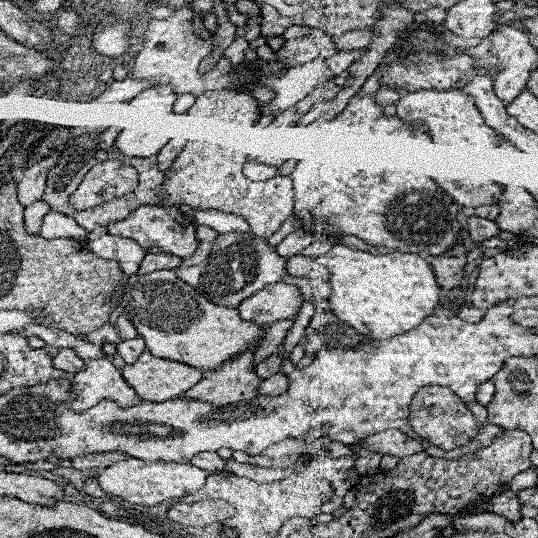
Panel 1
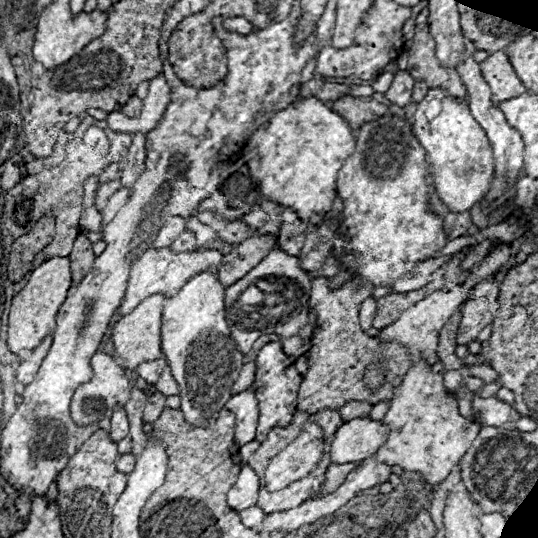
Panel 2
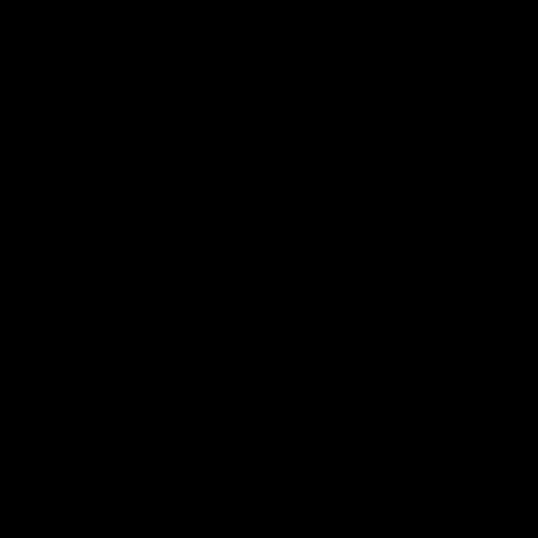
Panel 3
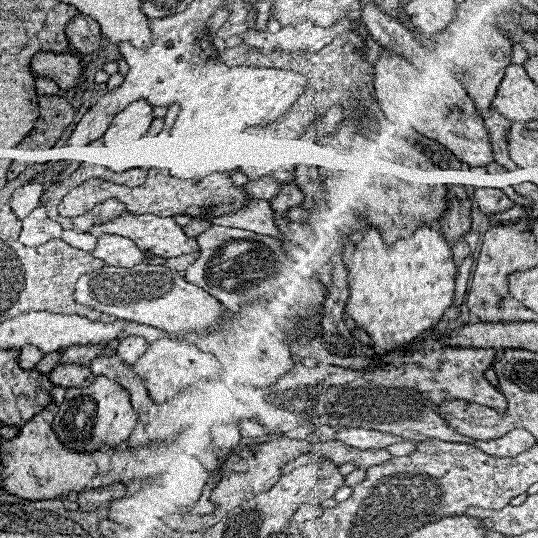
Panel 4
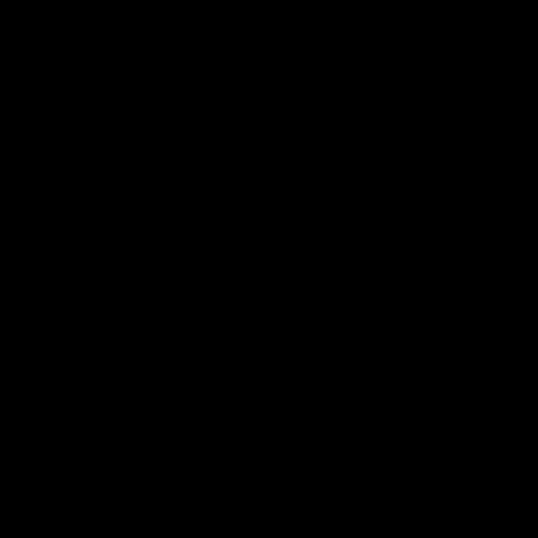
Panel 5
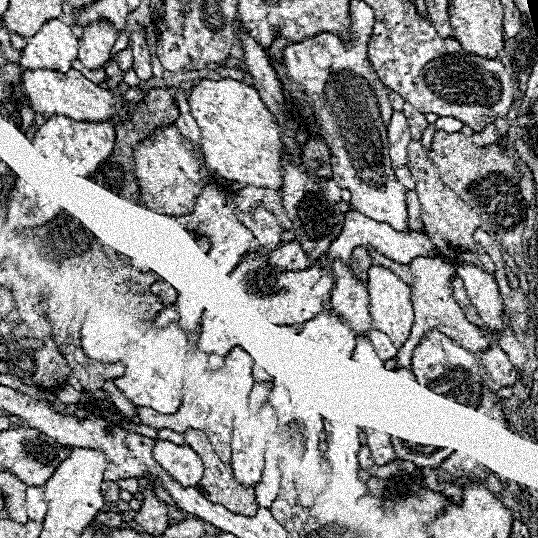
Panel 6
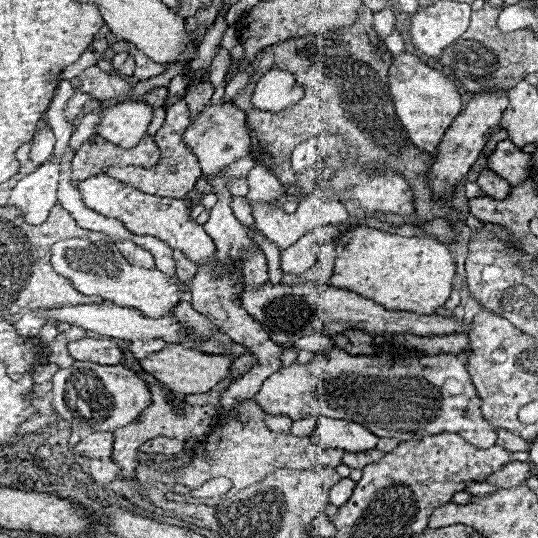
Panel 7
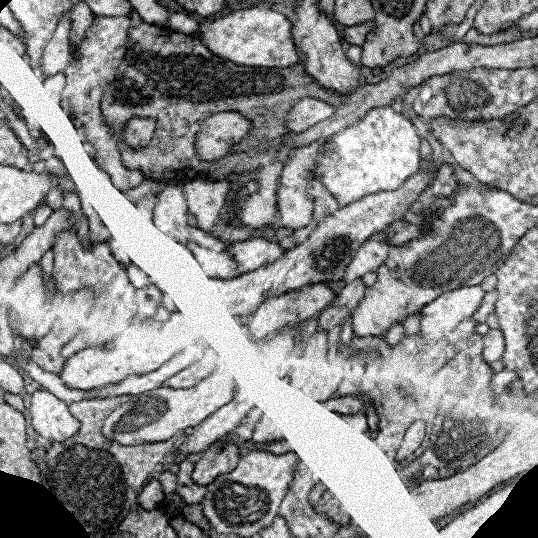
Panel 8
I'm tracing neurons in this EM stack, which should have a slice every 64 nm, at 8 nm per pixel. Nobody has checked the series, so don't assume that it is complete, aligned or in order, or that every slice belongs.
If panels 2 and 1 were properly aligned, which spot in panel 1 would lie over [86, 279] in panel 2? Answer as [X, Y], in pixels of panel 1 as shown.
[193, 447]

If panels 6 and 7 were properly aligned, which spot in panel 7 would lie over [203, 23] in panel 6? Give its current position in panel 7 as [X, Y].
[508, 287]

